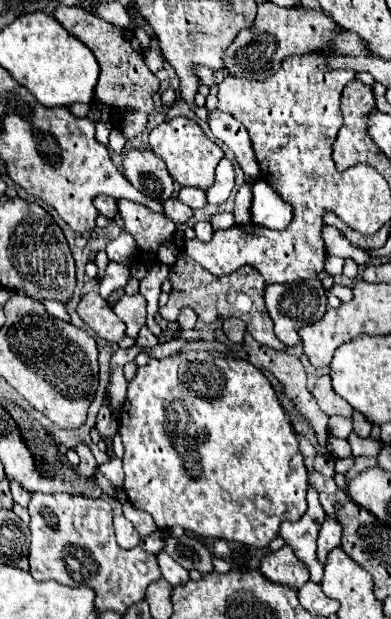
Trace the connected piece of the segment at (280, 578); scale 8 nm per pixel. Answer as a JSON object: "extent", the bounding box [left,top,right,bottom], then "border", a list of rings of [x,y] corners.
{"extent":[260,546,308,590],"border":[[[282,546],[280,550],[262,558],[260,572],[274,584],[286,584],[294,590],[300,590],[308,580],[306,566],[294,556],[290,546]]]}

